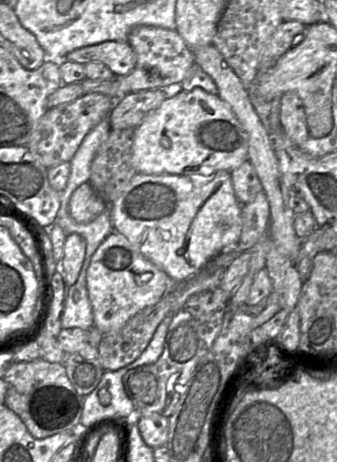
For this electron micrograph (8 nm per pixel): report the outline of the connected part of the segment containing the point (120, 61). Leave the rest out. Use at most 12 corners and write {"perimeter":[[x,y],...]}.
{"perimeter":[[105,41],[64,59],[100,62],[116,77],[130,74],[136,54],[127,41]]}

